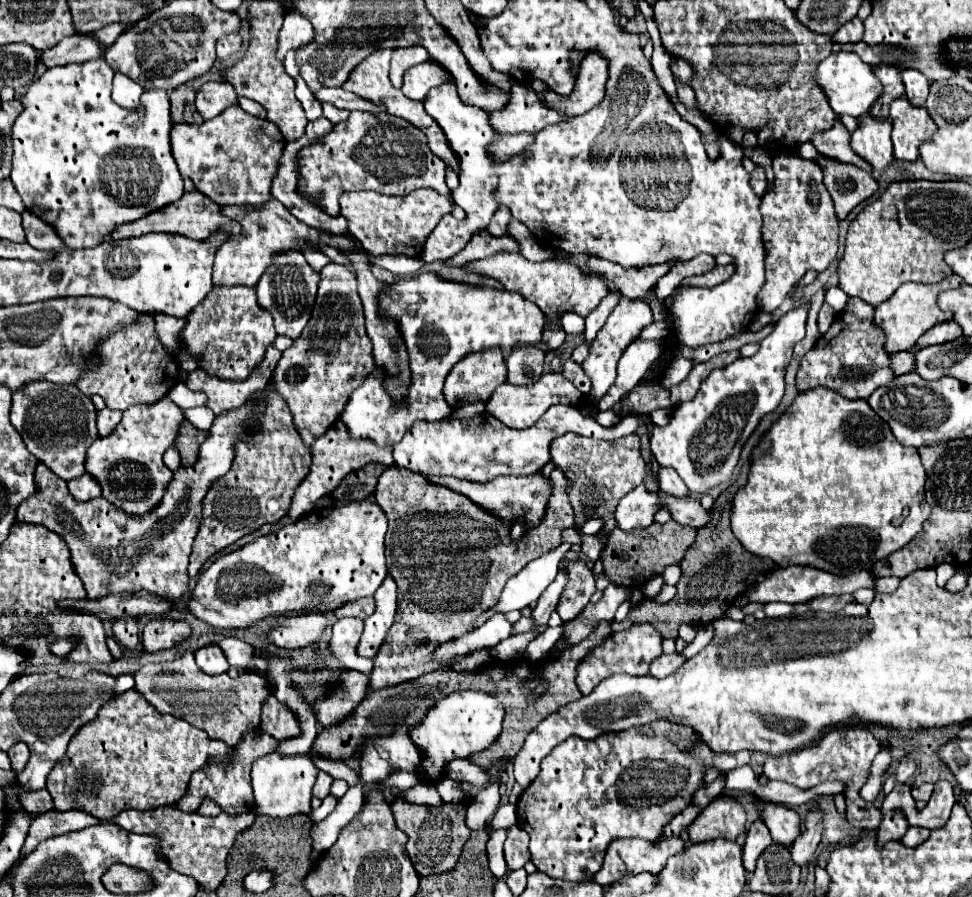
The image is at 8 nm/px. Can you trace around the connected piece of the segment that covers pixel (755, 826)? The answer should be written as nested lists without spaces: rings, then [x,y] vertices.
[[[762,819],[754,821],[748,835],[746,835],[746,843],[744,843],[744,855],[742,855],[742,865],[746,871],[754,871],[756,859],[760,857],[760,853],[772,843],[770,831],[764,825]]]

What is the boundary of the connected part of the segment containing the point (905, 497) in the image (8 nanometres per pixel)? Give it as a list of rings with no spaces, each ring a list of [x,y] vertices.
[[[816,387],[800,393],[792,405],[782,413],[778,421],[772,423],[770,431],[762,437],[760,445],[752,453],[752,467],[748,473],[748,483],[742,487],[734,501],[732,501],[732,531],[738,537],[738,541],[748,549],[750,553],[758,557],[772,559],[778,567],[788,565],[812,565],[824,571],[830,571],[834,575],[850,575],[856,571],[872,569],[872,565],[890,553],[902,549],[906,543],[910,543],[916,533],[922,531],[924,521],[930,517],[930,505],[924,497],[924,485],[926,485],[926,471],[920,463],[918,449],[916,447],[904,447],[898,441],[894,441],[894,435],[888,427],[888,423],[872,411],[868,401],[848,401],[840,397],[840,393],[828,389],[828,387]]]

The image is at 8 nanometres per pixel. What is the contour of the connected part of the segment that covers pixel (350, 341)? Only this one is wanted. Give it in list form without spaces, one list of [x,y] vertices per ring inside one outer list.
[[[328,263],[320,271],[318,297],[304,333],[282,353],[272,381],[288,403],[296,429],[306,445],[324,435],[338,421],[348,397],[374,371],[372,345],[364,329],[362,301],[356,289],[356,275],[344,267]]]

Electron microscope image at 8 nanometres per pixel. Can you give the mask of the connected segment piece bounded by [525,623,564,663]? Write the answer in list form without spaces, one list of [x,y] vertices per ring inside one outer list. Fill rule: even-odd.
[[[564,623],[557,627],[549,627],[543,634],[531,641],[525,655],[531,663],[539,663],[546,658],[564,630]]]

